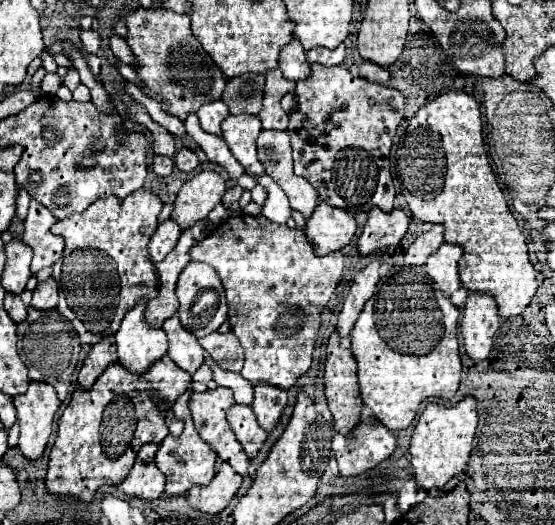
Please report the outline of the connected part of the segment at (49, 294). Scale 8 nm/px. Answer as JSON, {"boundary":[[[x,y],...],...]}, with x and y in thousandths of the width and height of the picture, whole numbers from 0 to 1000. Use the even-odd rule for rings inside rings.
{"boundary":[[[88,528],[85,535],[77,535],[63,547],[56,585],[70,589],[70,592],[99,589],[103,585],[103,566],[106,566],[106,543]]]}

